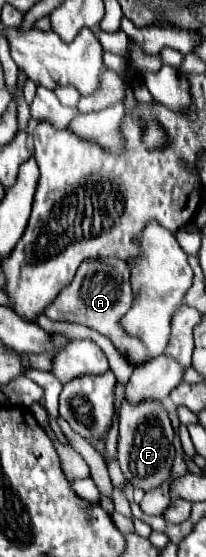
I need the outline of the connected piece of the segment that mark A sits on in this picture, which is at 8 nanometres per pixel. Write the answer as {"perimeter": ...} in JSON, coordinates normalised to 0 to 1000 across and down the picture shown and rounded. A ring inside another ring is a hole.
{"perimeter":[[[417,465],[379,487],[359,504],[282,526],[282,533],[233,548],[214,566],[252,576],[330,576],[330,580],[398,580],[437,591],[466,591],[476,598],[515,601],[573,630],[641,652],[689,655],[718,648],[718,634],[689,623],[680,612],[650,605],[612,605],[612,598],[583,591],[592,566],[631,555],[641,530],[631,530],[631,487],[612,469],[592,465]]]}

